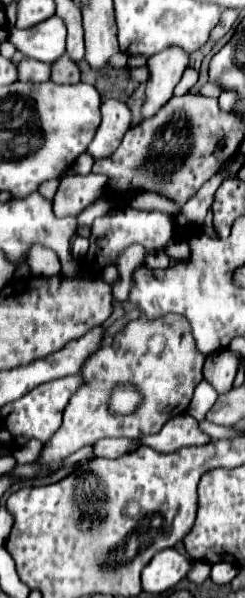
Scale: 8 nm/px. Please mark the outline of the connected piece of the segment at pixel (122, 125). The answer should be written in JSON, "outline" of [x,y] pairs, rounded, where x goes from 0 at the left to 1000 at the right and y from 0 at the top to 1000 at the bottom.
{"outline":[[[433,166],[416,172],[416,206],[392,219],[384,236],[359,246],[359,256],[384,266],[449,263],[482,249],[498,226],[522,219],[531,202],[539,202],[539,192],[531,192],[531,182],[514,179],[506,169]]]}

